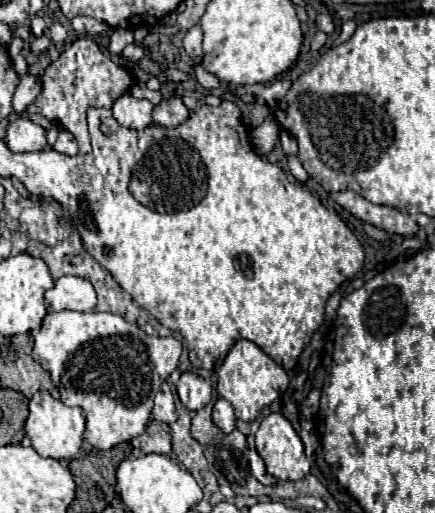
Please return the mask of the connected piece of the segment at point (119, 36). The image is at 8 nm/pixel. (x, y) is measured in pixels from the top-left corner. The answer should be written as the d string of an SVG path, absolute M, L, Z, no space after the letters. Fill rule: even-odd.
M119 29L111 35L111 43L109 43L109 53L113 55L121 55L121 51L125 49L125 45L133 43L133 31L131 29Z

